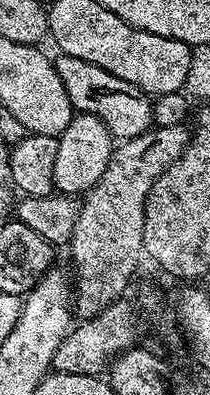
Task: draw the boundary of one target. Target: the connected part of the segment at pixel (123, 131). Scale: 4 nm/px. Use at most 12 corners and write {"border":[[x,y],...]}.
{"border":[[84,59],[53,63],[74,110],[111,137],[151,130],[151,94]]}

